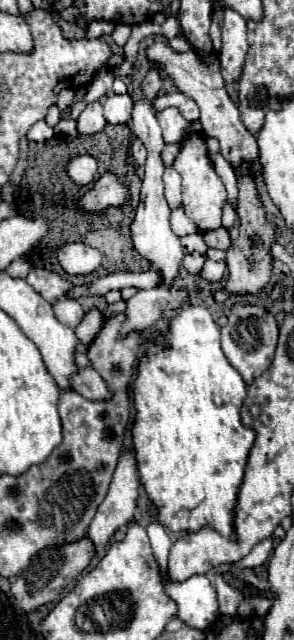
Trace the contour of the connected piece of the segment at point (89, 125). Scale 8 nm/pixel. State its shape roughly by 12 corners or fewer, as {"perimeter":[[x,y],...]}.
{"perimeter":[[98,101],[88,103],[78,117],[78,133],[102,131],[106,119]]}

